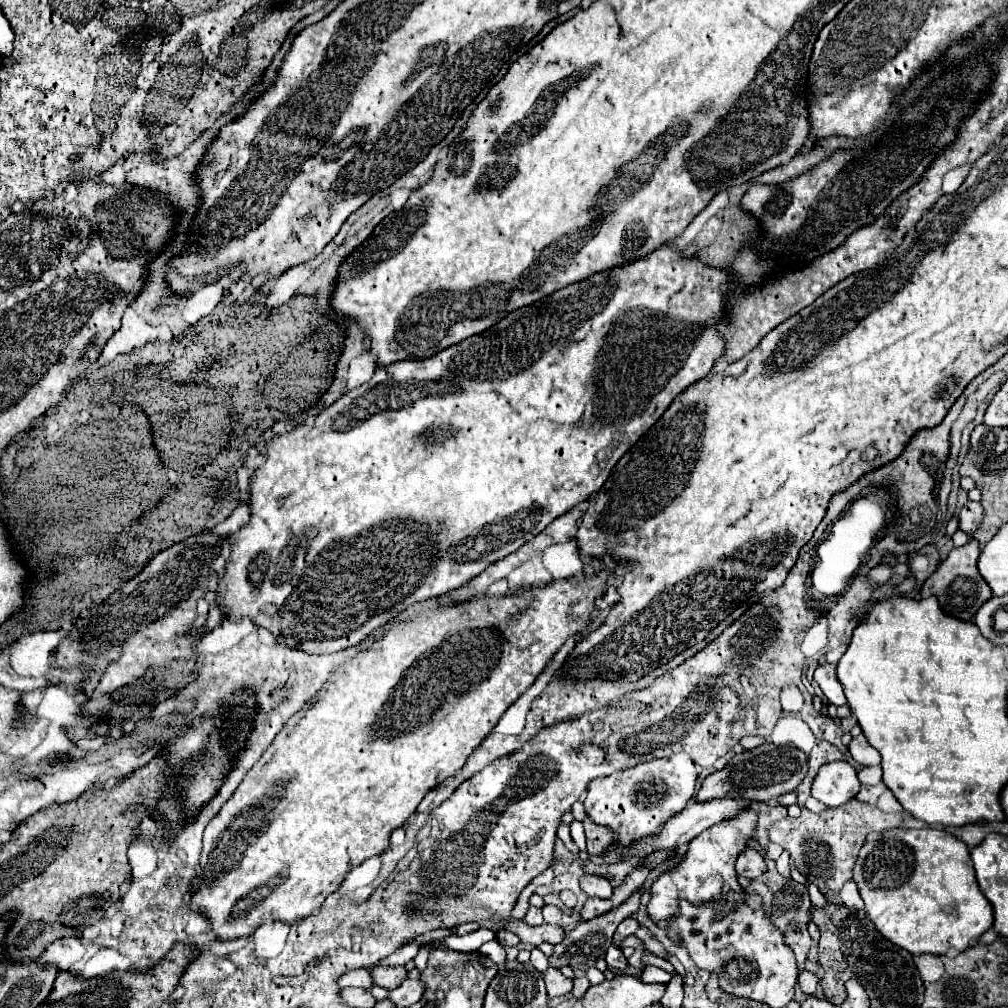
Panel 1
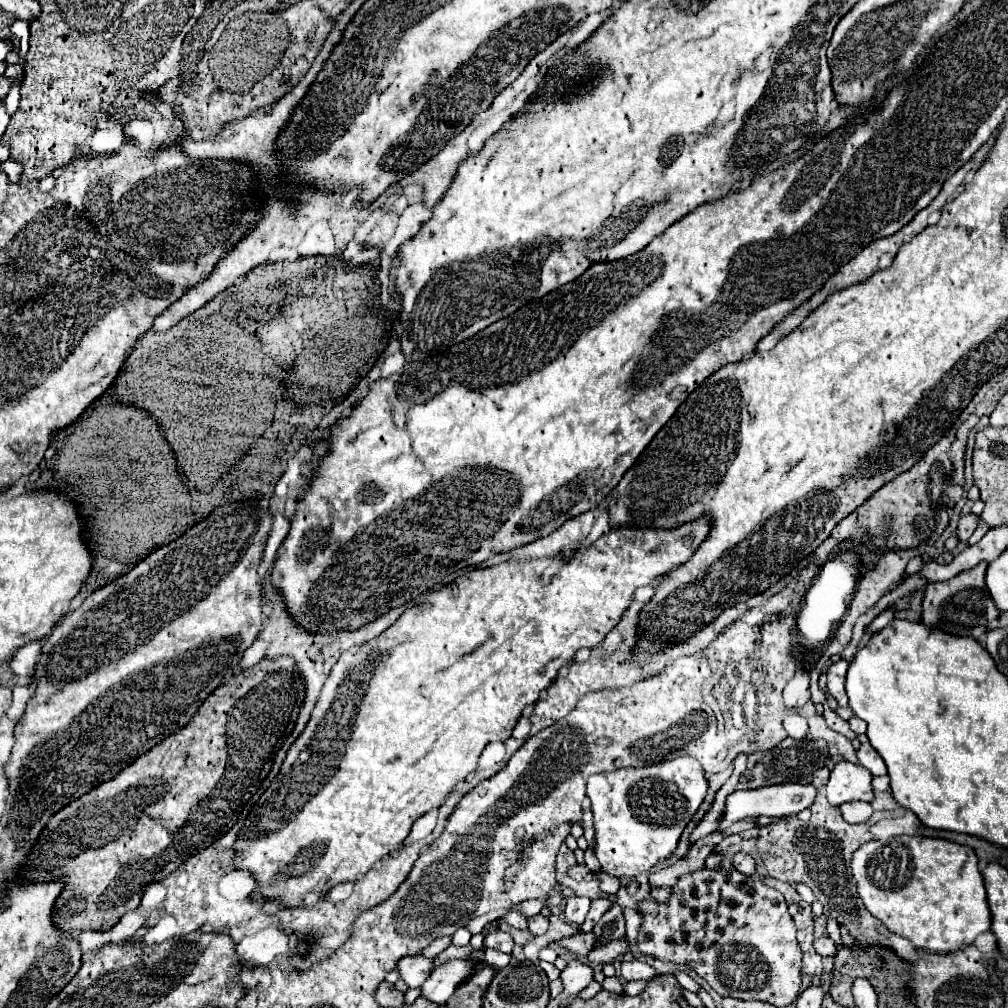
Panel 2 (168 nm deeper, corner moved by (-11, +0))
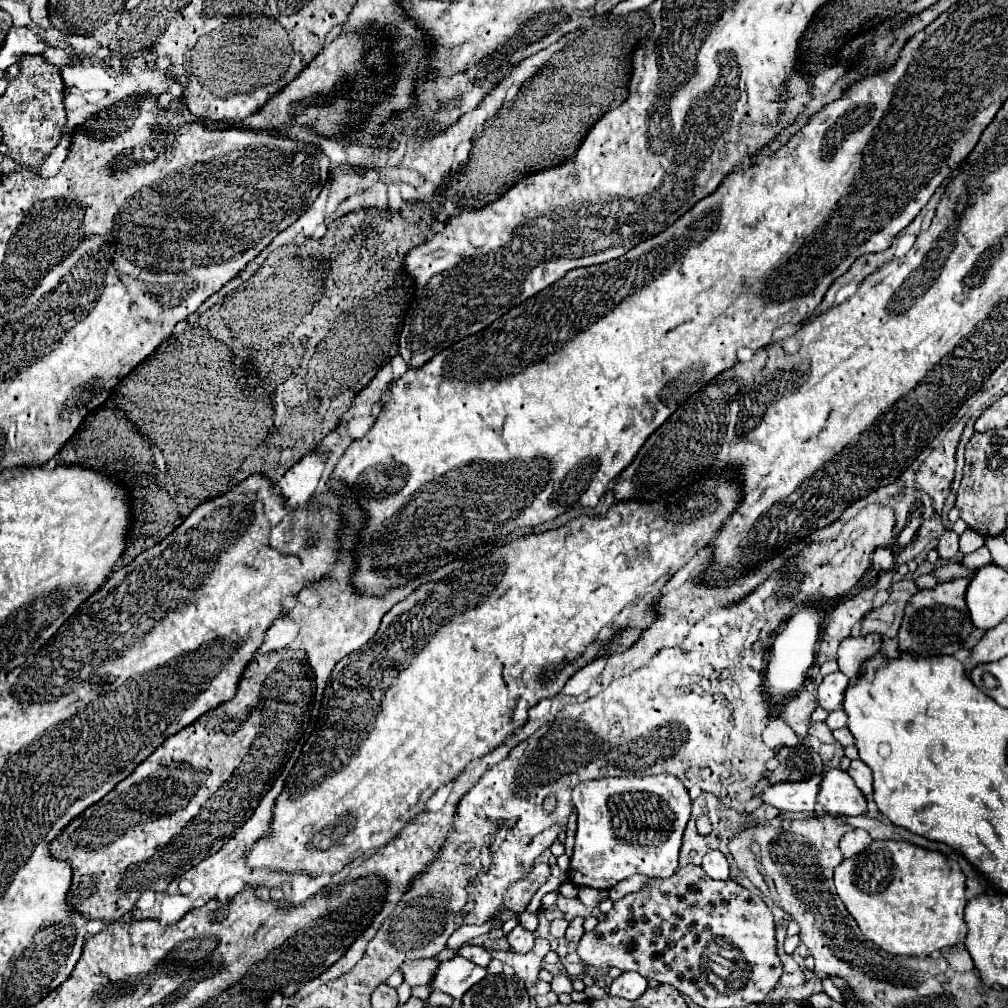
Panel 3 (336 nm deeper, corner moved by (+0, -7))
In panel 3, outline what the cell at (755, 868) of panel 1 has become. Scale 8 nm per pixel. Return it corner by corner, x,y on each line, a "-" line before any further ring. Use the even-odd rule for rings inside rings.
709,851
705,857
703,857
703,863
701,863
703,871
707,875
711,875
713,879
729,879
731,871
729,871
729,863
727,863
727,857
721,853
721,851

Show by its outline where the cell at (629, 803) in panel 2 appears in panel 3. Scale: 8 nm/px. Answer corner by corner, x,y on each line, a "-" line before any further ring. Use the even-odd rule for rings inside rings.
675,775
583,781
573,789
573,805
579,821
569,867
571,883
611,889
635,873
663,879
675,873
681,837
691,817
689,791

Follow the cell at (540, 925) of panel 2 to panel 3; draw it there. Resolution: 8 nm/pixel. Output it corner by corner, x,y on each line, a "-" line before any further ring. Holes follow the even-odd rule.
517,925
517,927
507,935
507,939
509,939
511,949
517,951
517,953
527,953
527,951
531,951
531,947
533,947
533,943
535,943
535,935
533,935
531,931
527,931
523,925

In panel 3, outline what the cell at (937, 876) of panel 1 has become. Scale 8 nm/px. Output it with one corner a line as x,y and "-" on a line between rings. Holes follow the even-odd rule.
873,841
861,853
843,859
833,873
837,895
845,903
847,911
857,921
861,933
893,955
911,955
911,957
929,957
937,949
955,947
965,941
967,925
963,911
967,905
965,899
965,875
957,861
947,859
939,851
927,851
919,845
907,841

